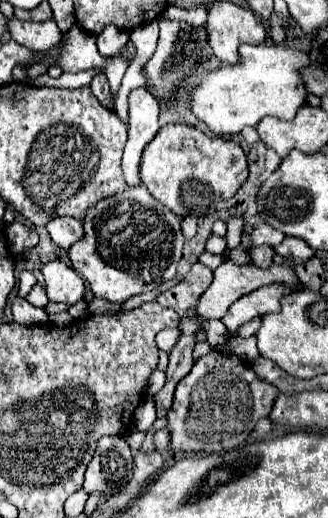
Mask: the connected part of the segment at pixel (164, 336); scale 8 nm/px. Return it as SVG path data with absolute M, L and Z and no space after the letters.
M179 328L164 329L155 338L160 350L170 353L180 334Z

